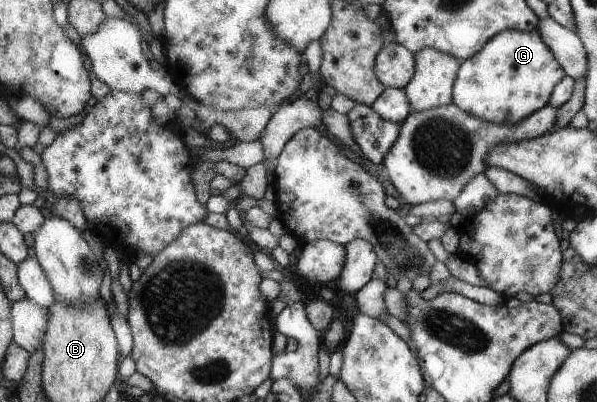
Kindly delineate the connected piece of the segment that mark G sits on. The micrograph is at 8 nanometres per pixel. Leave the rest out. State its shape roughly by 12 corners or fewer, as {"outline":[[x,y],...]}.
{"outline":[[536,30],[460,62],[451,102],[515,123],[565,72]]}

